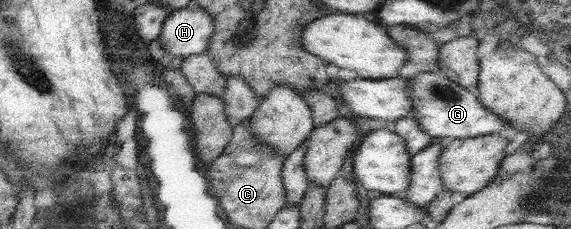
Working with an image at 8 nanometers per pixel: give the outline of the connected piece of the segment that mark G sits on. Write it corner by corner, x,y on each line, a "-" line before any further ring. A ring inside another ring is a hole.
423,72
411,75
407,80
409,99
411,99
411,115
415,117
417,125
431,138
443,138
444,141
464,139
475,136
501,132
507,123
483,107
477,97
467,89
457,85
455,81
445,78
441,72

